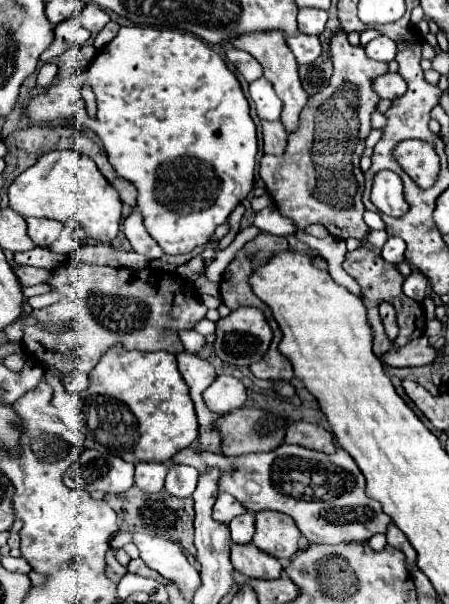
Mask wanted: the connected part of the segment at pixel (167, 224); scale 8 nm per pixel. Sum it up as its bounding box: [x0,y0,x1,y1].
[26,24,258,254]

